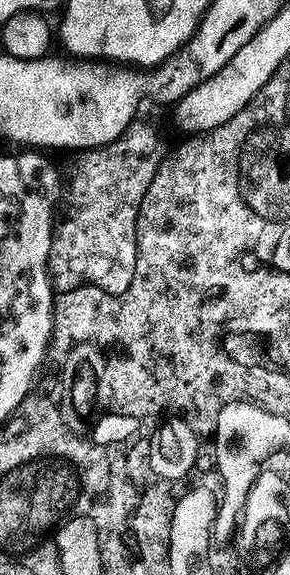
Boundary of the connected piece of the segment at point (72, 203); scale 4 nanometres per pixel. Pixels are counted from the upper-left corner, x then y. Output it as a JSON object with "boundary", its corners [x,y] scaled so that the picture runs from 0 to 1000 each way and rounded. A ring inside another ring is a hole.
{"boundary":[[[307,259],[266,271],[241,297],[241,320],[224,320],[228,376],[197,383],[172,416],[172,483],[190,508],[245,506],[252,499],[307,496],[417,513],[441,503],[469,468],[469,398],[476,365],[497,336],[490,325],[462,332],[393,332],[379,304],[393,283],[421,283],[421,270],[324,270]]]}

